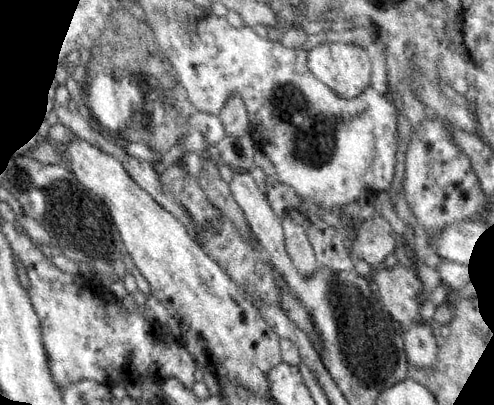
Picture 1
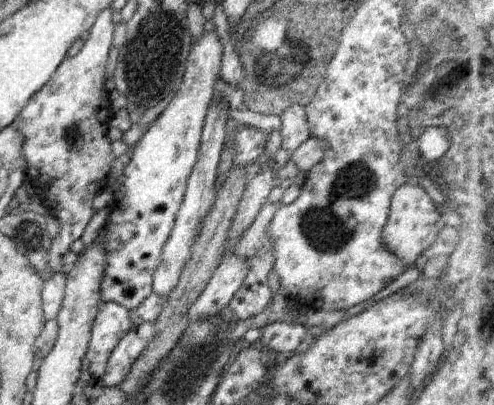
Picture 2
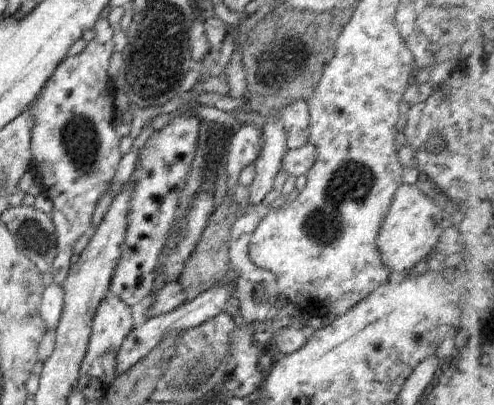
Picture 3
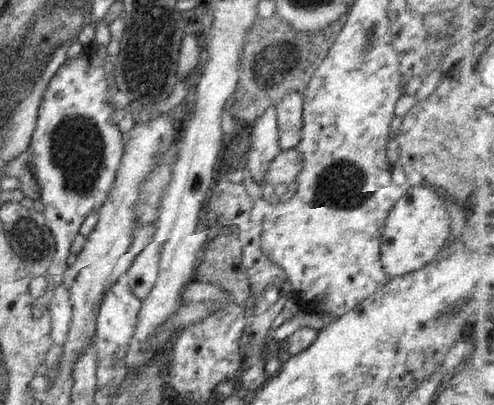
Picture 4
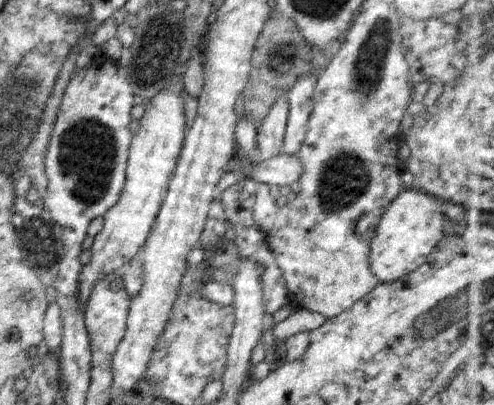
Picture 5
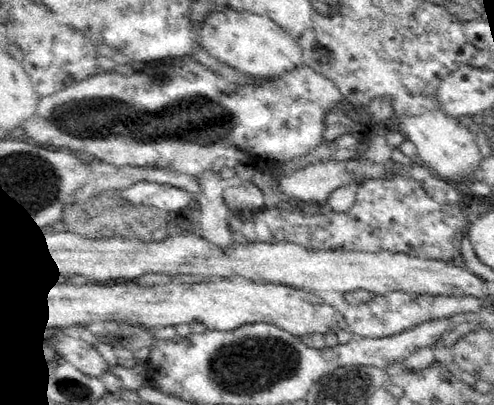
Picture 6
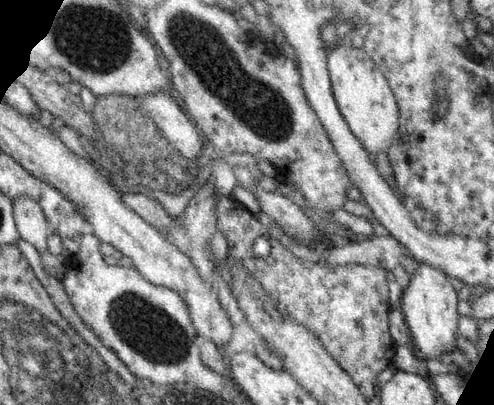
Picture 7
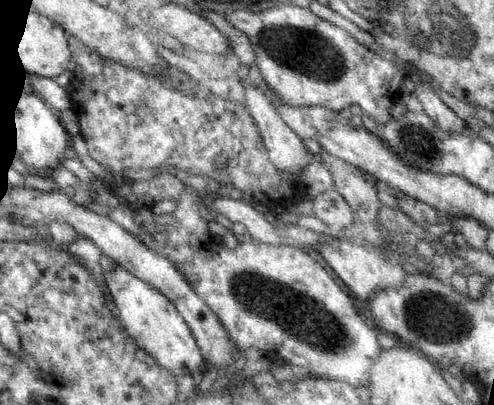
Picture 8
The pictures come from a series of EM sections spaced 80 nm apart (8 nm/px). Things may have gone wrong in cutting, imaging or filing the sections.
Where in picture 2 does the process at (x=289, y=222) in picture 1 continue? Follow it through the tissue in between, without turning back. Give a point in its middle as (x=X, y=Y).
(x=228, y=276)

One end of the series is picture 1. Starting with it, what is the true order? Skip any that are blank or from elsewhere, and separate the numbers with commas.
1, 2, 3, 4, 5, 6, 7, 8

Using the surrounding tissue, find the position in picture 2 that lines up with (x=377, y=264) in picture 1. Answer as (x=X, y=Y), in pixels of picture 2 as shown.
(x=258, y=346)

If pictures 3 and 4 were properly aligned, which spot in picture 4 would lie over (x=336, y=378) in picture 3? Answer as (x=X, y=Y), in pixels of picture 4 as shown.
(x=344, y=377)

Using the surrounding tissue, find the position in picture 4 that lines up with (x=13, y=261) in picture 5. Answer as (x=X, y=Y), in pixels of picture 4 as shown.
(x=5, y=262)

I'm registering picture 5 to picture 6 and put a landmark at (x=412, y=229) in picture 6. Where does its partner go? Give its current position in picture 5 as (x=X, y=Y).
(x=180, y=356)

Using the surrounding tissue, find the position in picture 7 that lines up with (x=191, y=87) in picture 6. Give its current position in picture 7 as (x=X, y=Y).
(x=284, y=79)

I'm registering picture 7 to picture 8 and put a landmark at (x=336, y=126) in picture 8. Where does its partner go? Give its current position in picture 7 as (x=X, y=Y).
(x=141, y=254)

